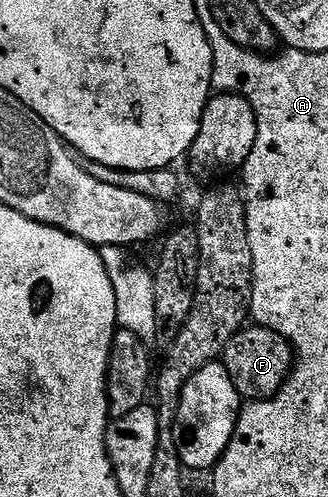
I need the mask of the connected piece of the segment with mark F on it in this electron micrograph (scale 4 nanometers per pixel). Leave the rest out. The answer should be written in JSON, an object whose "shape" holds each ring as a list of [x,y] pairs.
{"shape":[[[245,326],[235,332],[224,347],[222,363],[230,374],[230,382],[234,382],[234,390],[238,390],[241,398],[248,402],[268,400],[288,381],[294,353],[291,344],[283,340],[277,332],[259,326]]]}

